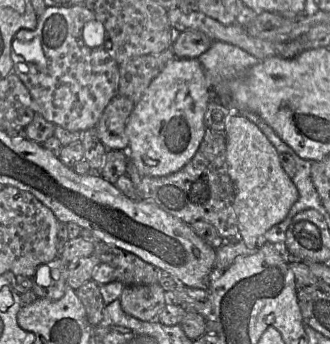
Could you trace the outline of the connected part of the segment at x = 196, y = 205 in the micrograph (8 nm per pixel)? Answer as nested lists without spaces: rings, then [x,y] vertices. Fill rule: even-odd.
[[[206,128],[195,155],[185,166],[172,174],[161,177],[143,175],[129,159],[125,174],[132,181],[139,200],[157,205],[186,224],[197,220],[206,221],[215,227],[223,239],[238,234],[234,187],[228,174],[224,133]]]

